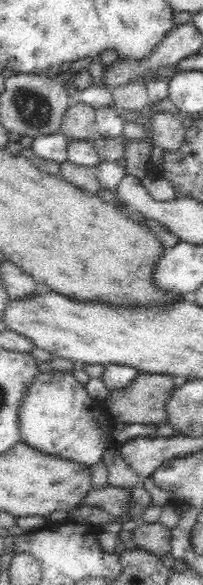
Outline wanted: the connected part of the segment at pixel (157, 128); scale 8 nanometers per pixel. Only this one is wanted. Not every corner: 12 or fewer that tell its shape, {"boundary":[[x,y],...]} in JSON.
{"boundary":[[151,111],[155,146],[167,151],[183,143],[187,123],[167,111]]}

